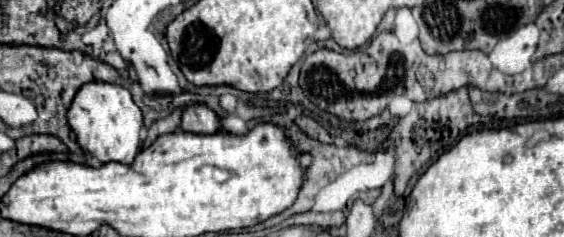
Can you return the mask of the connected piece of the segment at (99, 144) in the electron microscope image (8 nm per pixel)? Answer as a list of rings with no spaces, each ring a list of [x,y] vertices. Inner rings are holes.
[[[88,82],[84,84],[68,110],[68,122],[76,134],[76,140],[82,150],[90,156],[96,156],[100,162],[122,162],[132,164],[140,150],[140,130],[142,130],[142,112],[134,104],[130,92],[124,86],[106,84],[106,82]]]

